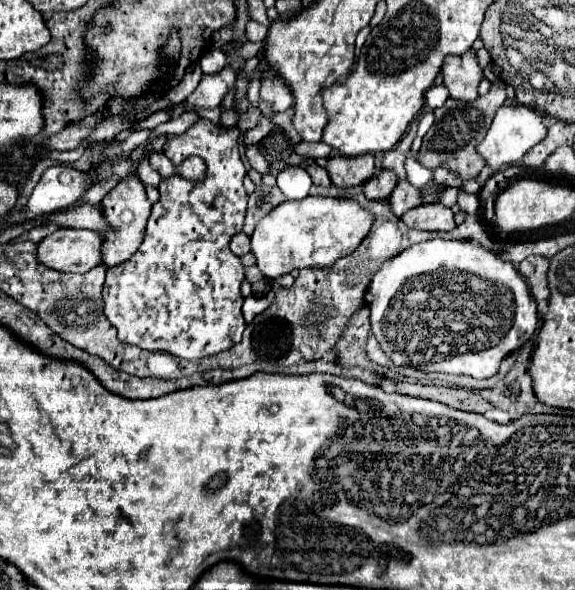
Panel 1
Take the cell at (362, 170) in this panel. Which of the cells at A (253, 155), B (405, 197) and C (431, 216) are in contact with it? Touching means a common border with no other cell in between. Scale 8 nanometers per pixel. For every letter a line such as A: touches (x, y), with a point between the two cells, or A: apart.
A: apart
B: apart
C: apart

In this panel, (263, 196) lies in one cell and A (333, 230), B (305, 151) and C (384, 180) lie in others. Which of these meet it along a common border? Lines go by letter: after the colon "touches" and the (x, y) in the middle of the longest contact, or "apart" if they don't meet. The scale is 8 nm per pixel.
A: touches (266, 214)
B: apart
C: apart

